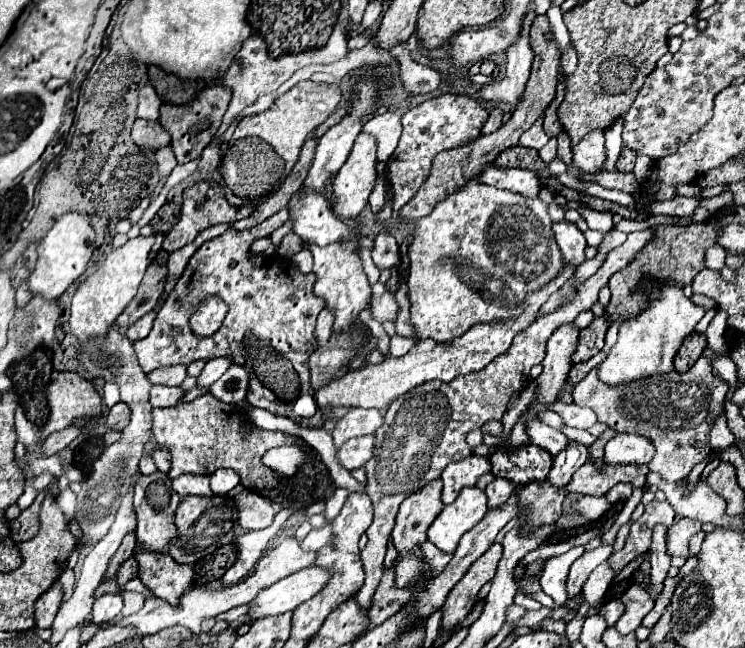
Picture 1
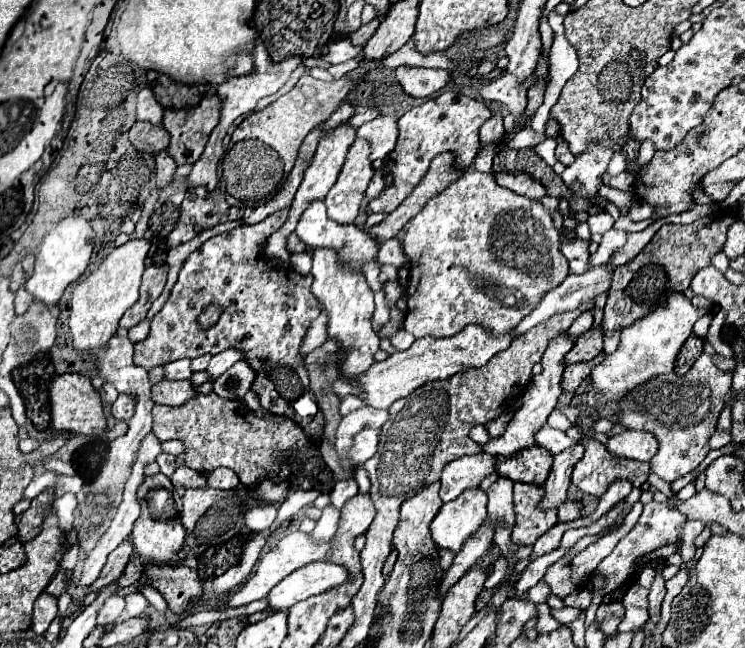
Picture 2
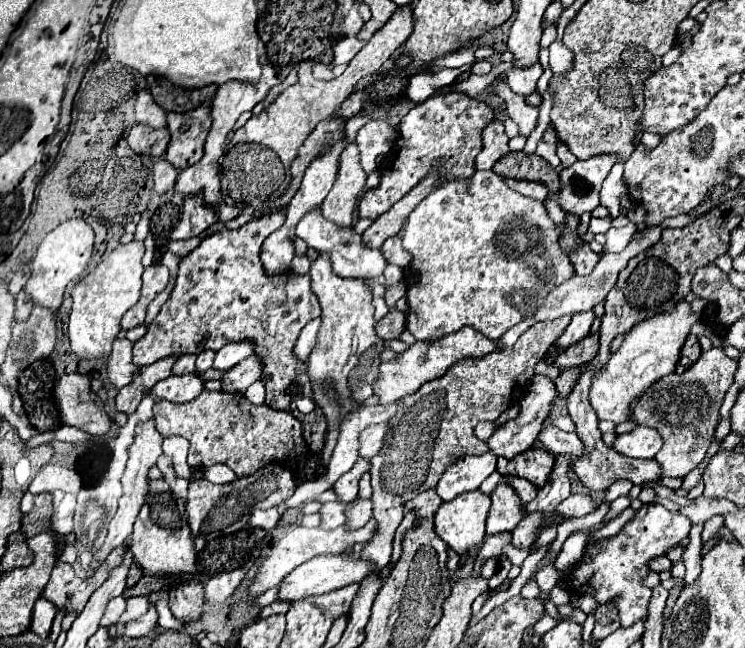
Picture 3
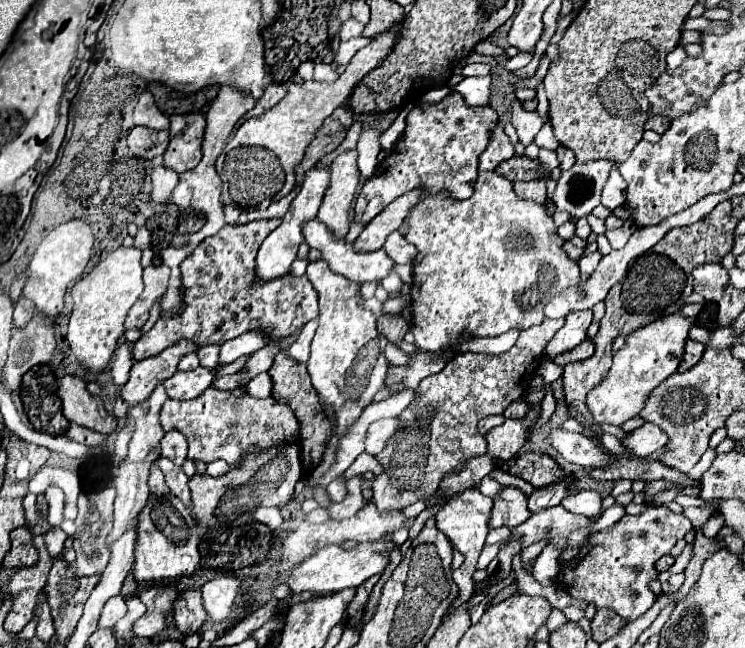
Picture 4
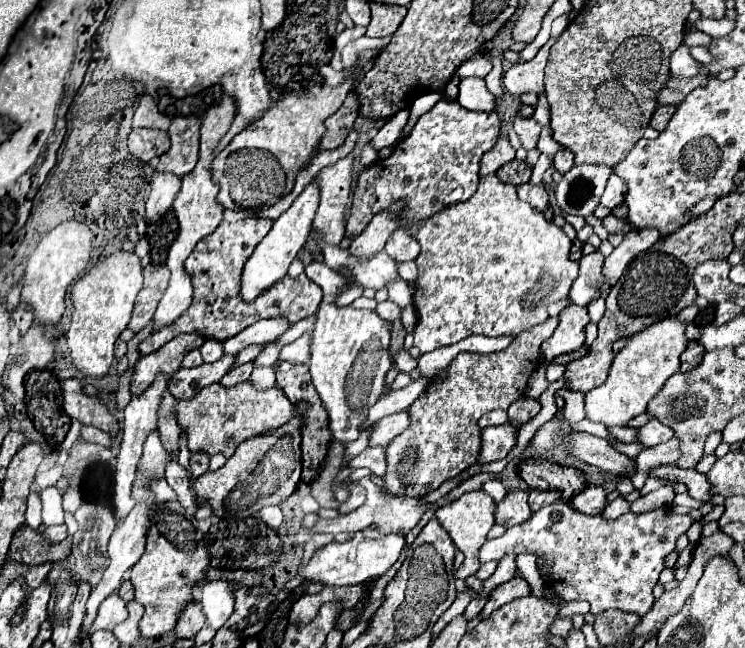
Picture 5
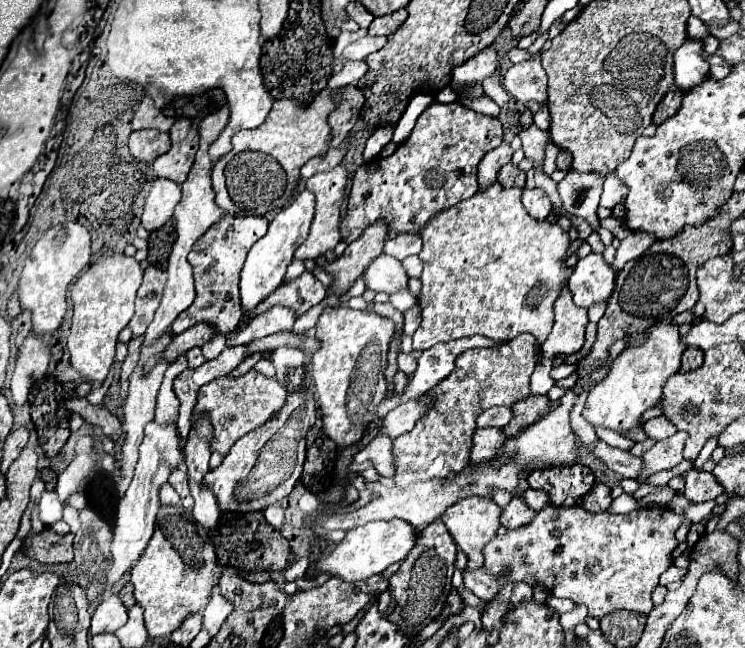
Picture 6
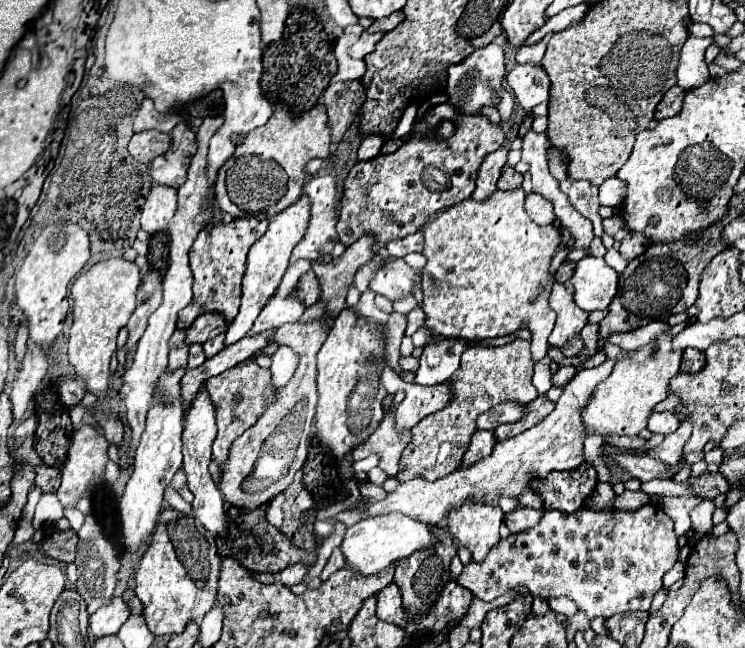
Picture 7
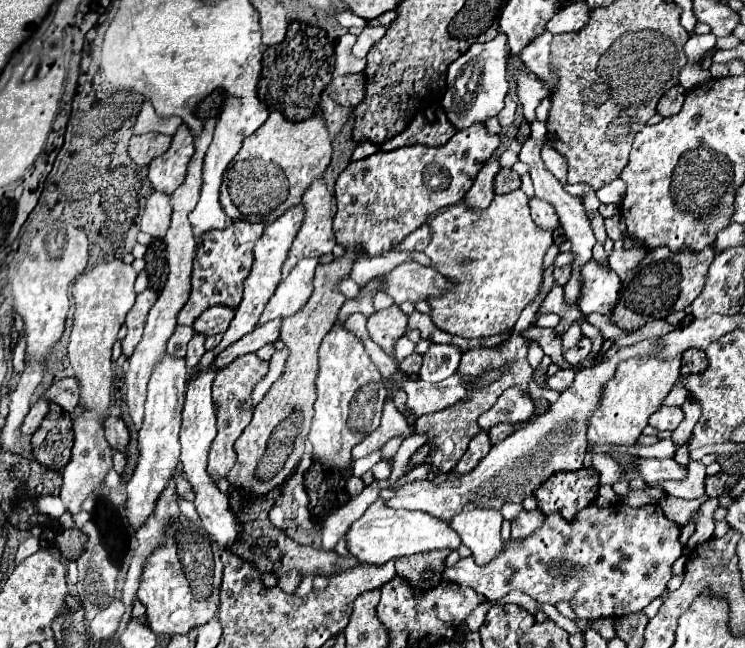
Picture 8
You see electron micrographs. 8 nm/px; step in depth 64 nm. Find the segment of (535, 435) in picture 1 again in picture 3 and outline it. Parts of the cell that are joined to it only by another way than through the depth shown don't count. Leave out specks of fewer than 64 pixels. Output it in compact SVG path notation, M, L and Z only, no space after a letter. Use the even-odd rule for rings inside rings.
M548 426L540 434L540 440L546 446L546 450L552 452L554 456L560 454L570 456L570 464L574 464L582 456L582 440L578 438L578 434L568 434L556 426Z

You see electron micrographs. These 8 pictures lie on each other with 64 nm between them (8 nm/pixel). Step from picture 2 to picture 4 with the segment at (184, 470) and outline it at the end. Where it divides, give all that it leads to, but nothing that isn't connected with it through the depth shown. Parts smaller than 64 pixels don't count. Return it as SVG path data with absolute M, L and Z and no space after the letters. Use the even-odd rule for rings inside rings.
M168 430L160 440L160 448L162 448L162 456L170 458L178 466L182 466L184 458L187 458L188 442L186 436L178 430Z

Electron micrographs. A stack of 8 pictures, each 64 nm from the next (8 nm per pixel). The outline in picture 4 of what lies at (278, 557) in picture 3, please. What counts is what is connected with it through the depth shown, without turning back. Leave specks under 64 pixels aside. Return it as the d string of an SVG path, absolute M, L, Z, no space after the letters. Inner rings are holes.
M368 500L364 504L362 510L358 510L358 514L346 518L346 520L328 520L322 524L308 524L302 522L298 526L296 532L292 532L286 540L284 540L284 556L282 556L282 564L280 564L280 572L292 568L294 564L306 560L312 554L312 546L322 548L326 544L342 544L344 540L354 540L354 542L364 542L364 540L378 540L378 538L386 538L390 534L394 534L400 528L410 528L414 524L414 518L404 518L404 510L386 510L386 514L378 512L378 508L374 506L374 500Z

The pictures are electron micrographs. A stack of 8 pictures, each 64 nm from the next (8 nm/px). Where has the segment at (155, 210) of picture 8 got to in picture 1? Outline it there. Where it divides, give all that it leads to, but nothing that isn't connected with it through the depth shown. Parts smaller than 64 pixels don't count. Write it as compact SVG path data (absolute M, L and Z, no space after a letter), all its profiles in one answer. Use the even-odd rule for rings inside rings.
M170 146L156 150L156 164L158 164L158 174L160 174L162 178L166 178L166 176L174 170L174 166L176 166L176 158L174 158Z

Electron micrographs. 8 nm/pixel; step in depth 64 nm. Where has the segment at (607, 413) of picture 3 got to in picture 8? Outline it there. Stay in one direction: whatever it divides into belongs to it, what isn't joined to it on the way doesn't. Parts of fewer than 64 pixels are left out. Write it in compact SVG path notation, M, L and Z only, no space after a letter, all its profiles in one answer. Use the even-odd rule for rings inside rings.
M642 356L622 362L614 378L606 384L602 402L590 418L588 442L592 446L602 444L634 446L644 426L648 424L648 418L662 406L662 400L668 396L678 378L680 378L680 358L664 362L656 356Z

